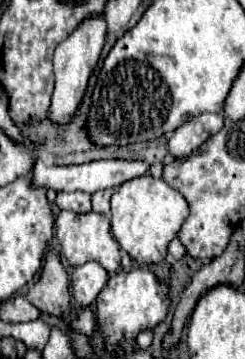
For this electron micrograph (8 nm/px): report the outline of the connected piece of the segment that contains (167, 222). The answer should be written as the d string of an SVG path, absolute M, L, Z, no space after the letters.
M145 174L145 176L139 176L139 178L123 182L115 190L115 194L111 198L111 234L119 242L119 246L137 264L147 264L147 266L159 264L159 262L163 262L163 258L167 254L167 244L177 236L177 232L179 232L183 220L187 218L187 214L189 214L189 206L185 202L185 198L175 188L171 188L161 178L153 178L151 174Z

